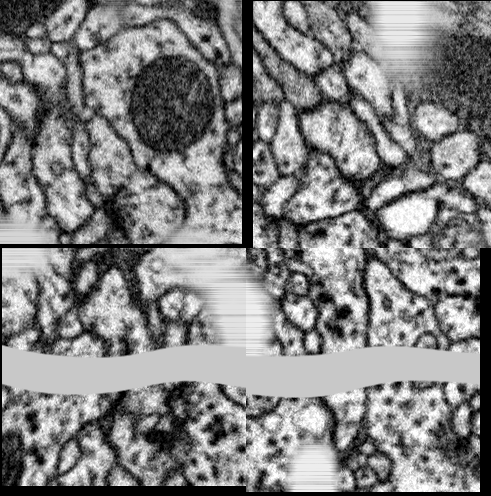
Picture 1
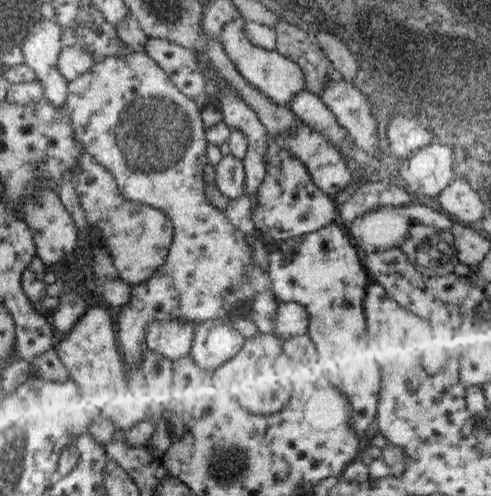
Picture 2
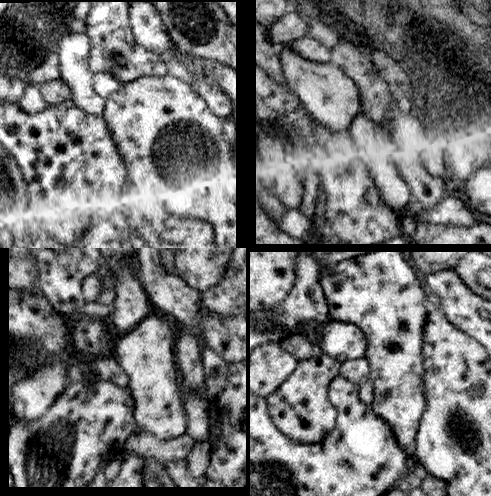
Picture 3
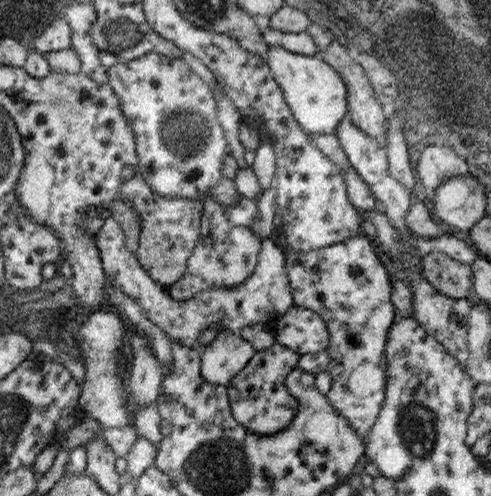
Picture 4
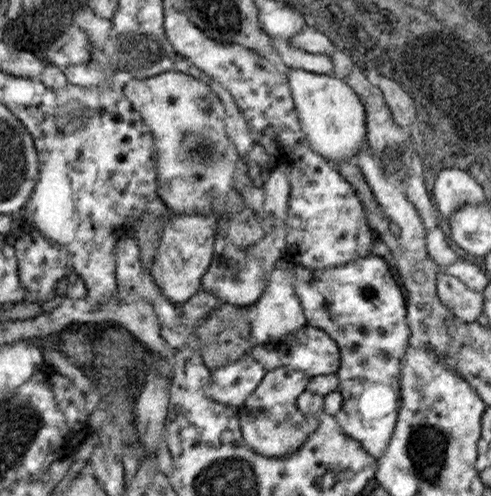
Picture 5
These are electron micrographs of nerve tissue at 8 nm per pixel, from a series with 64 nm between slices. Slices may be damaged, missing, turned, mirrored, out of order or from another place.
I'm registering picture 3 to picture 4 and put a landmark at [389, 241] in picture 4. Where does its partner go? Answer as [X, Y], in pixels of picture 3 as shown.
[426, 237]

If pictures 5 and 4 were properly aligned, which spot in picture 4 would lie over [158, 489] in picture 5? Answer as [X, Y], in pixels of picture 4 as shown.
[149, 472]

